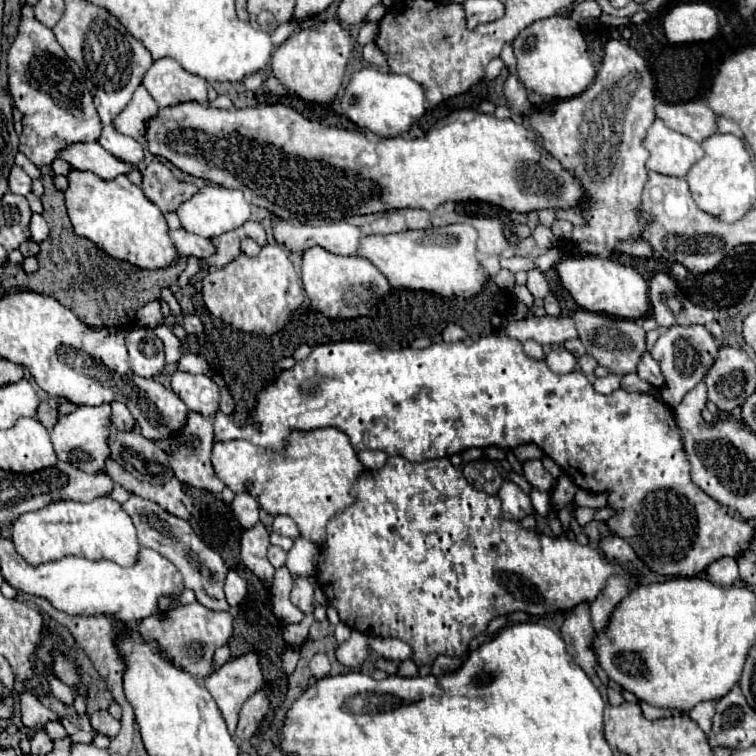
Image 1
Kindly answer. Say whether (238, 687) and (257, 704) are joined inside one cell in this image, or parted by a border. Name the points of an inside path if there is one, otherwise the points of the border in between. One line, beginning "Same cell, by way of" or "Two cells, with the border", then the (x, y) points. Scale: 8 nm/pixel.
Two cells, with the border (234, 737), (242, 705), (246, 702), (246, 699), (249, 699), (254, 693), (262, 689)

